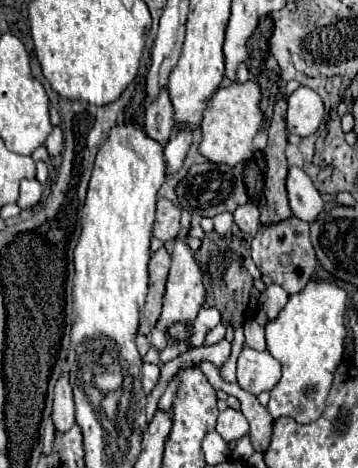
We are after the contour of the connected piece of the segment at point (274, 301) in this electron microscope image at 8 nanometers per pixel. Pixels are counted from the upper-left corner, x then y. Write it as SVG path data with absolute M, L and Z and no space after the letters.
M271 284L261 292L259 304L261 304L261 310L265 310L267 318L273 320L279 314L279 310L287 304L287 298L289 298L287 294L281 294L281 286L279 284Z

